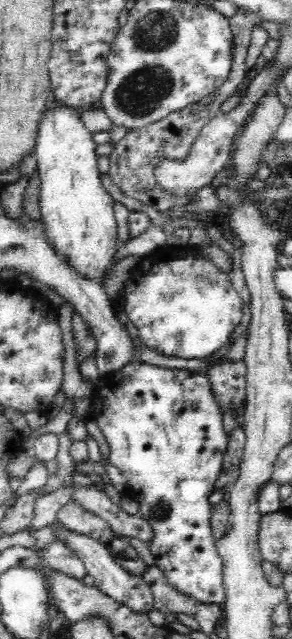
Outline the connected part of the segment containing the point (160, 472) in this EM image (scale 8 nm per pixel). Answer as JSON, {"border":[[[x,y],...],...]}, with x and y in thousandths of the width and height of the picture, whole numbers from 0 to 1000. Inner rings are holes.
{"border":[[[483,565],[414,573],[411,579],[370,585],[366,595],[373,598],[353,598],[346,626],[315,626],[322,635],[346,632],[346,642],[322,656],[373,696],[377,725],[435,748],[438,775],[473,784],[473,804],[524,828],[524,845],[510,850],[524,870],[534,870],[534,886],[599,925],[640,930],[675,944],[760,947],[771,937],[764,881],[743,867],[740,844],[719,826],[729,790],[709,779],[729,772],[729,761],[757,739],[781,685],[723,599],[695,582],[551,576]]]}

